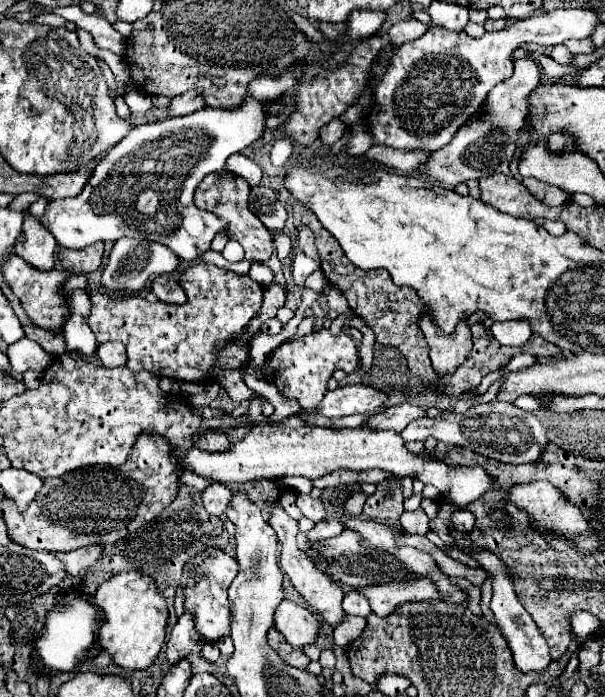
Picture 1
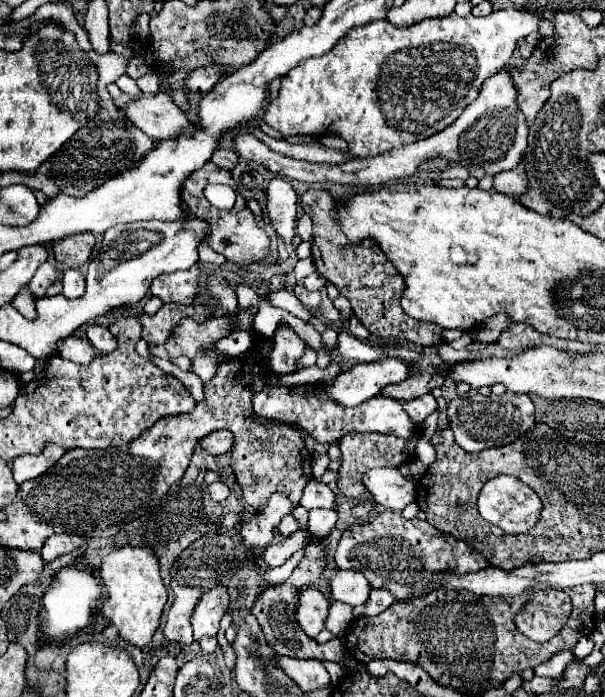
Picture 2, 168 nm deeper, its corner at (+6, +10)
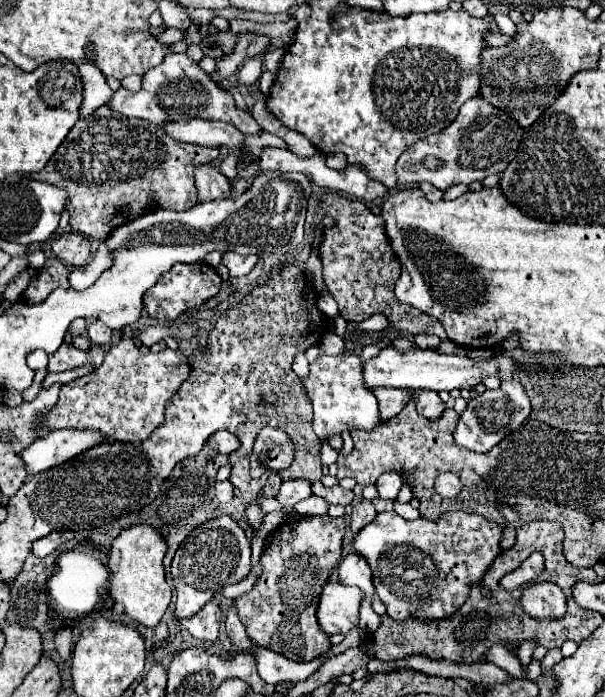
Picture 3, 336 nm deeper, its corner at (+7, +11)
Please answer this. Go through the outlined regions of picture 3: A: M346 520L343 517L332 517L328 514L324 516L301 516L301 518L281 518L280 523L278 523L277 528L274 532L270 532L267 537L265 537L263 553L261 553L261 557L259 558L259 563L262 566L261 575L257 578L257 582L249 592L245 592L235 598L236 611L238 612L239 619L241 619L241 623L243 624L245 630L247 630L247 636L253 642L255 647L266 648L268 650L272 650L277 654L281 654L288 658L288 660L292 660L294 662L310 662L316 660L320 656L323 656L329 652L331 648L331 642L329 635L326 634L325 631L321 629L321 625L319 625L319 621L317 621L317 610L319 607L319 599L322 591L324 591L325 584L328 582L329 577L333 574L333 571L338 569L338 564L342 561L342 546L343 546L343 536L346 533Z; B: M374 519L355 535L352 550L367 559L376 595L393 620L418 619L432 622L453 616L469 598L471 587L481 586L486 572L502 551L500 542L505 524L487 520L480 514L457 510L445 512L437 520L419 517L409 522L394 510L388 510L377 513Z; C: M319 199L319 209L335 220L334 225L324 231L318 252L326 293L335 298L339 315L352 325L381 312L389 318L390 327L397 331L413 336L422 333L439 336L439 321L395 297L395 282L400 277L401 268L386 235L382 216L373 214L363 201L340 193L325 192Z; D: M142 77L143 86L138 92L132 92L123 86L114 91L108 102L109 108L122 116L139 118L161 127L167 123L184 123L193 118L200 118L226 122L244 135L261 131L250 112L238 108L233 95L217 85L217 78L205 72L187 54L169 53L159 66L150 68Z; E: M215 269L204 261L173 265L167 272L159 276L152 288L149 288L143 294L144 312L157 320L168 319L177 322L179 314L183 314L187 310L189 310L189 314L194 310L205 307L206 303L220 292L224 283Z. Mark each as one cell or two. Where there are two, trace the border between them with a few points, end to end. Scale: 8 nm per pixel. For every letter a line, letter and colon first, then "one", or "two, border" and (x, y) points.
A: one
B: one
C: one
D: one
E: one

